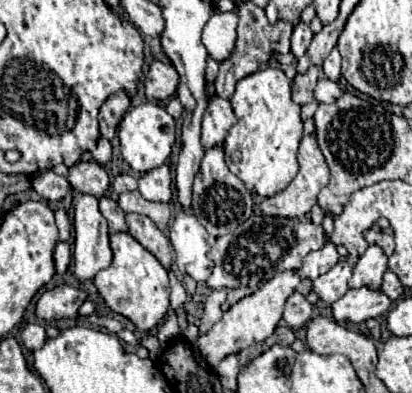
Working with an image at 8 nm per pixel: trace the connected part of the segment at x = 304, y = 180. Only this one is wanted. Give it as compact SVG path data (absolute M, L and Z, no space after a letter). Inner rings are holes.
M306 134L300 142L300 150L298 150L298 162L300 162L300 170L296 174L296 178L290 182L290 186L282 192L278 192L276 196L270 196L266 198L260 208L262 208L262 214L266 216L282 216L282 218L304 218L310 208L316 204L316 196L318 192L328 184L328 178L330 178L330 170L328 170L328 164L320 152L320 146L318 146L318 140L316 140L316 134Z

